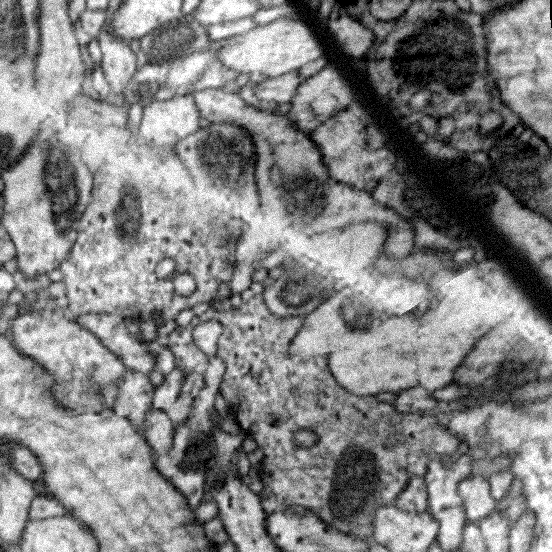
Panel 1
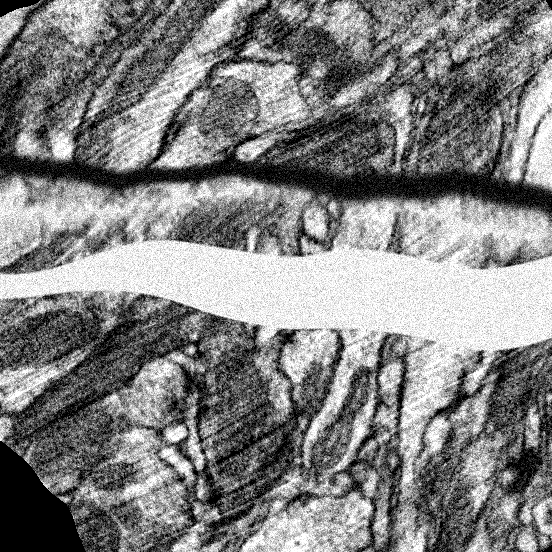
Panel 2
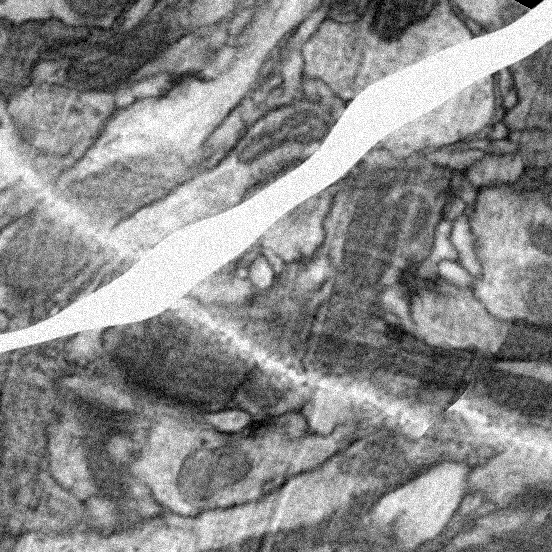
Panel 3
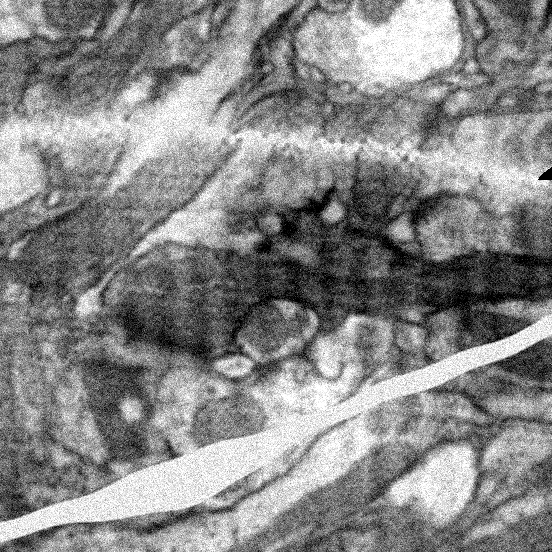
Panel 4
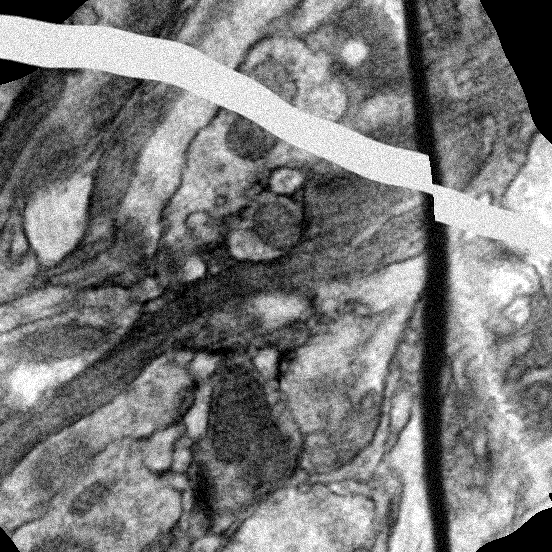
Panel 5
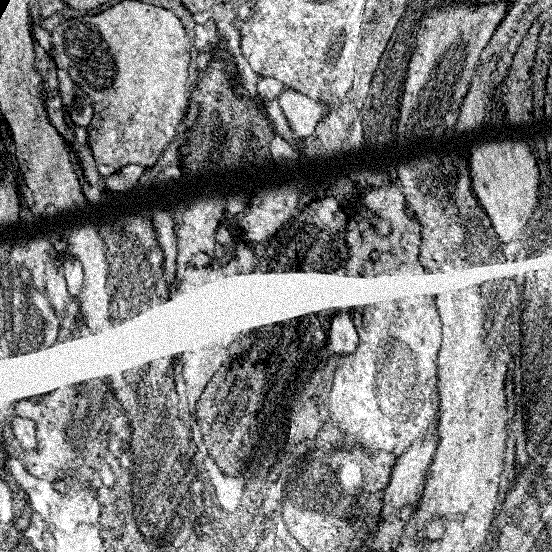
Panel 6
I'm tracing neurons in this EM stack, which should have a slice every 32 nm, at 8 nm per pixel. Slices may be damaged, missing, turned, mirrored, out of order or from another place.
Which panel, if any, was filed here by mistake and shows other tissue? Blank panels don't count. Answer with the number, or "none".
1

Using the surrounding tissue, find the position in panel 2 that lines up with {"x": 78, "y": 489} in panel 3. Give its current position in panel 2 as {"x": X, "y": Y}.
{"x": 323, "y": 11}

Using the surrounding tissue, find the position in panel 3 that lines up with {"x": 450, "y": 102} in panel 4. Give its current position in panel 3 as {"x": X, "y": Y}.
{"x": 476, "y": 169}

